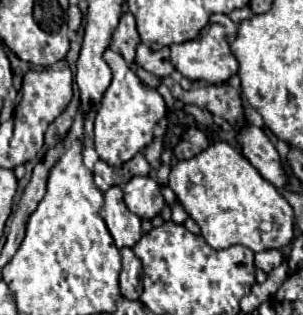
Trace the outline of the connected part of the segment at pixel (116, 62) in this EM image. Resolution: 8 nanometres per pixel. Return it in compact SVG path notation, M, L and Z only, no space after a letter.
M107 50L103 58L113 70L113 80L95 116L95 150L99 158L105 160L107 164L121 166L127 160L131 160L137 152L141 152L145 146L151 144L153 128L167 114L167 108L165 108L165 100L161 98L161 94L155 88L141 84L139 76L127 66L121 54Z

